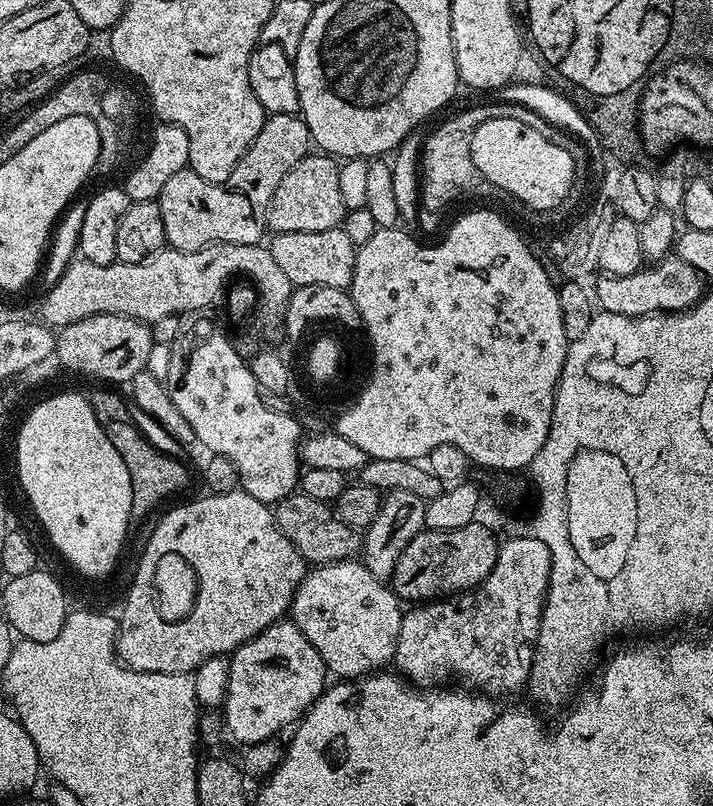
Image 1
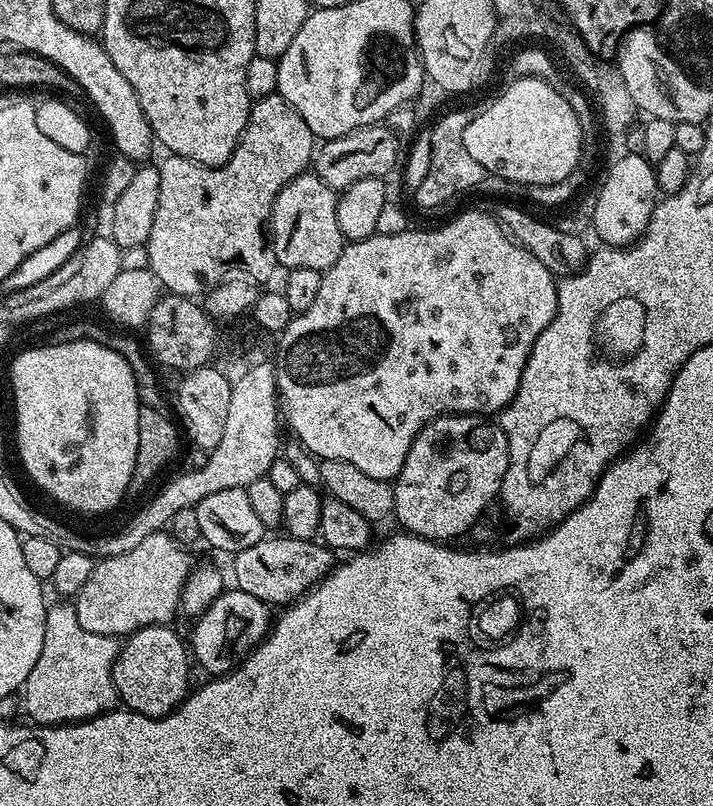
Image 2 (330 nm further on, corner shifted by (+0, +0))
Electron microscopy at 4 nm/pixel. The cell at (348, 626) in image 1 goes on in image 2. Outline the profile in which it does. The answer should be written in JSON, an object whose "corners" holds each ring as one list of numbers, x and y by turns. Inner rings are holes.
{"corners":[[287,534,276,535,280,536,273,540,265,538,247,550,235,553,231,557,232,576,239,591,254,594,254,598,269,606,287,606,300,599,308,589,315,588,321,578,333,571,334,552,320,542,296,540]]}

